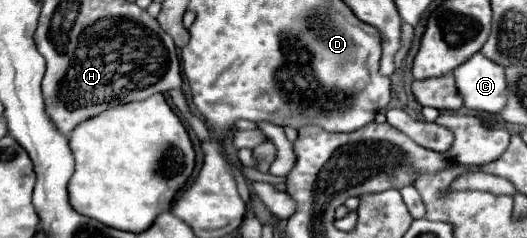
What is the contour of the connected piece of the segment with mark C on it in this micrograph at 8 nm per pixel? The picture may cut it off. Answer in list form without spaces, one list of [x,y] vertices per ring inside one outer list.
[[[480,52],[474,54],[466,64],[458,66],[454,70],[454,78],[466,108],[498,114],[506,106],[508,86],[504,68],[492,64]]]

